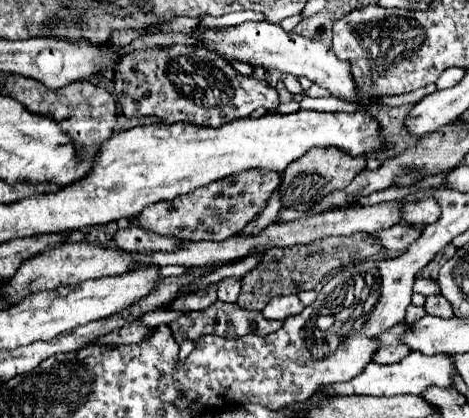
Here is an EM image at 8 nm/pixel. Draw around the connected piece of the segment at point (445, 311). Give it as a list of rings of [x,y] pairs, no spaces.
[[[433,295],[433,297],[427,297],[427,303],[425,303],[425,311],[429,315],[435,315],[435,317],[443,317],[443,319],[449,319],[453,317],[453,311],[451,311],[451,305],[447,303],[445,297],[441,295]]]

